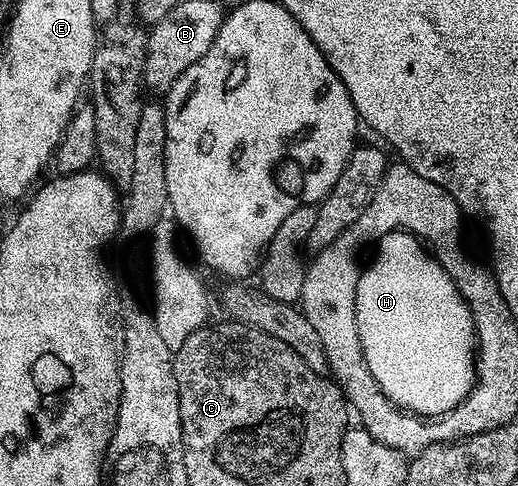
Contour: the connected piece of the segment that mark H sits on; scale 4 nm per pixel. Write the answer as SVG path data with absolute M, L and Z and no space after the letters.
M405 231L385 233L376 242L378 250L358 274L354 318L368 371L380 383L380 391L390 402L407 413L438 417L454 409L470 393L476 372L474 316L466 300L454 286L450 274L425 253L423 242Z

